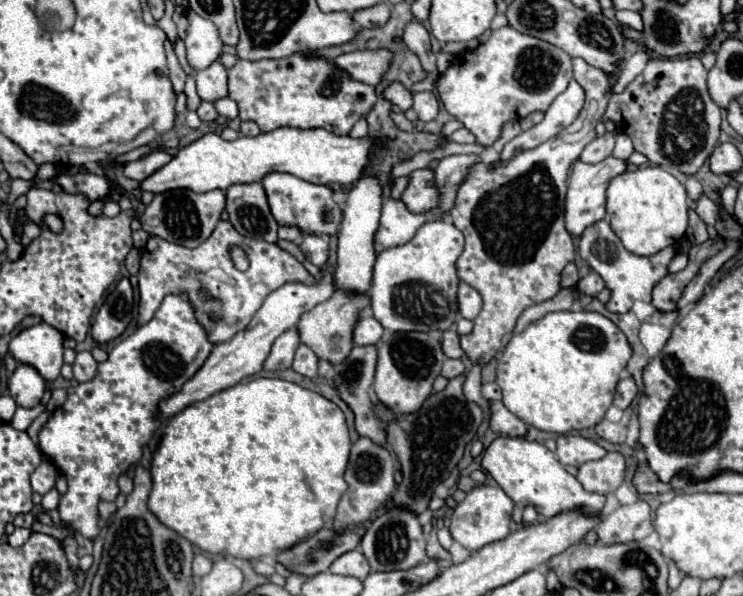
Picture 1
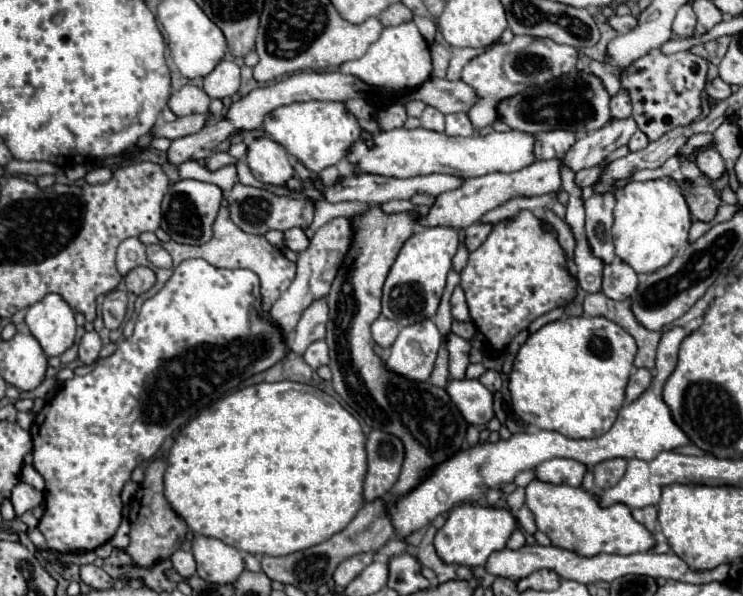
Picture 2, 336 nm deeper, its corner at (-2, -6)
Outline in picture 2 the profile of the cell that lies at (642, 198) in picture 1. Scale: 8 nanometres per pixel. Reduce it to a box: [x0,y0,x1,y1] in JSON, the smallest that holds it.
[612,180,690,272]

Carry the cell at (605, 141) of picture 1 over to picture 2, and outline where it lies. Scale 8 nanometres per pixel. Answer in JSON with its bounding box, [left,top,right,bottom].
[610,90,632,120]

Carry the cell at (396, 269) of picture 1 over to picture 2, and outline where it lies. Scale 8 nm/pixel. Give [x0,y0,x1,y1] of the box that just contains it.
[382,226,460,326]

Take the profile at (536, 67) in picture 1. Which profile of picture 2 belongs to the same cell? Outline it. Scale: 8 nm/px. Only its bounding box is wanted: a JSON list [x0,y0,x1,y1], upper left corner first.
[462,36,578,130]

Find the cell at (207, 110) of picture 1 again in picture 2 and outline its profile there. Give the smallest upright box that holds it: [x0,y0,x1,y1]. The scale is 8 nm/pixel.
[168,84,210,116]

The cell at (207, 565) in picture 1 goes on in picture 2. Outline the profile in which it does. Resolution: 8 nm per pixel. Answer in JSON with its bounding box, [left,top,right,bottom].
[170,550,196,578]

